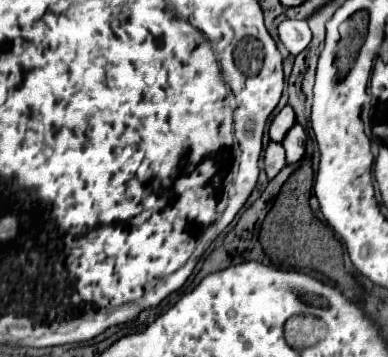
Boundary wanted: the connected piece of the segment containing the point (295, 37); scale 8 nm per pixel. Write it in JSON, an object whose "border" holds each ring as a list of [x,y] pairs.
{"border":[[[284,20],[278,26],[278,34],[282,44],[290,50],[290,54],[300,54],[312,40],[312,32],[306,20]]]}

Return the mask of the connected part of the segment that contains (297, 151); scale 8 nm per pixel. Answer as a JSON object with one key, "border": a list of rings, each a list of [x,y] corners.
{"border":[[[294,124],[288,132],[288,136],[282,142],[284,150],[286,150],[286,162],[288,164],[296,164],[304,158],[306,154],[306,132],[300,124]]]}

